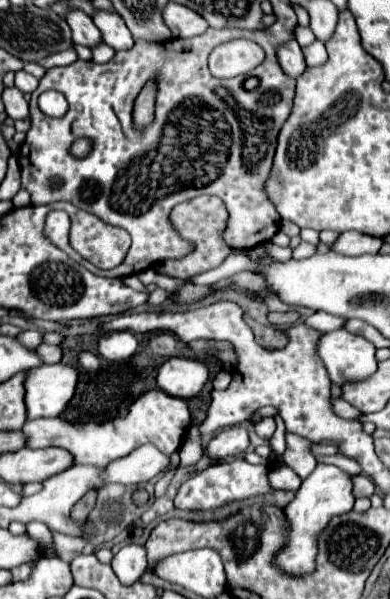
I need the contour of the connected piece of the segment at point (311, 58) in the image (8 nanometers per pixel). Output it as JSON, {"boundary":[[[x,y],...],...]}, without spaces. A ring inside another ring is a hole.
{"boundary":[[[314,41],[310,47],[302,49],[304,51],[304,57],[306,57],[306,63],[310,67],[320,67],[324,65],[324,61],[328,59],[328,53],[326,53],[326,47],[320,43],[320,41]]]}

